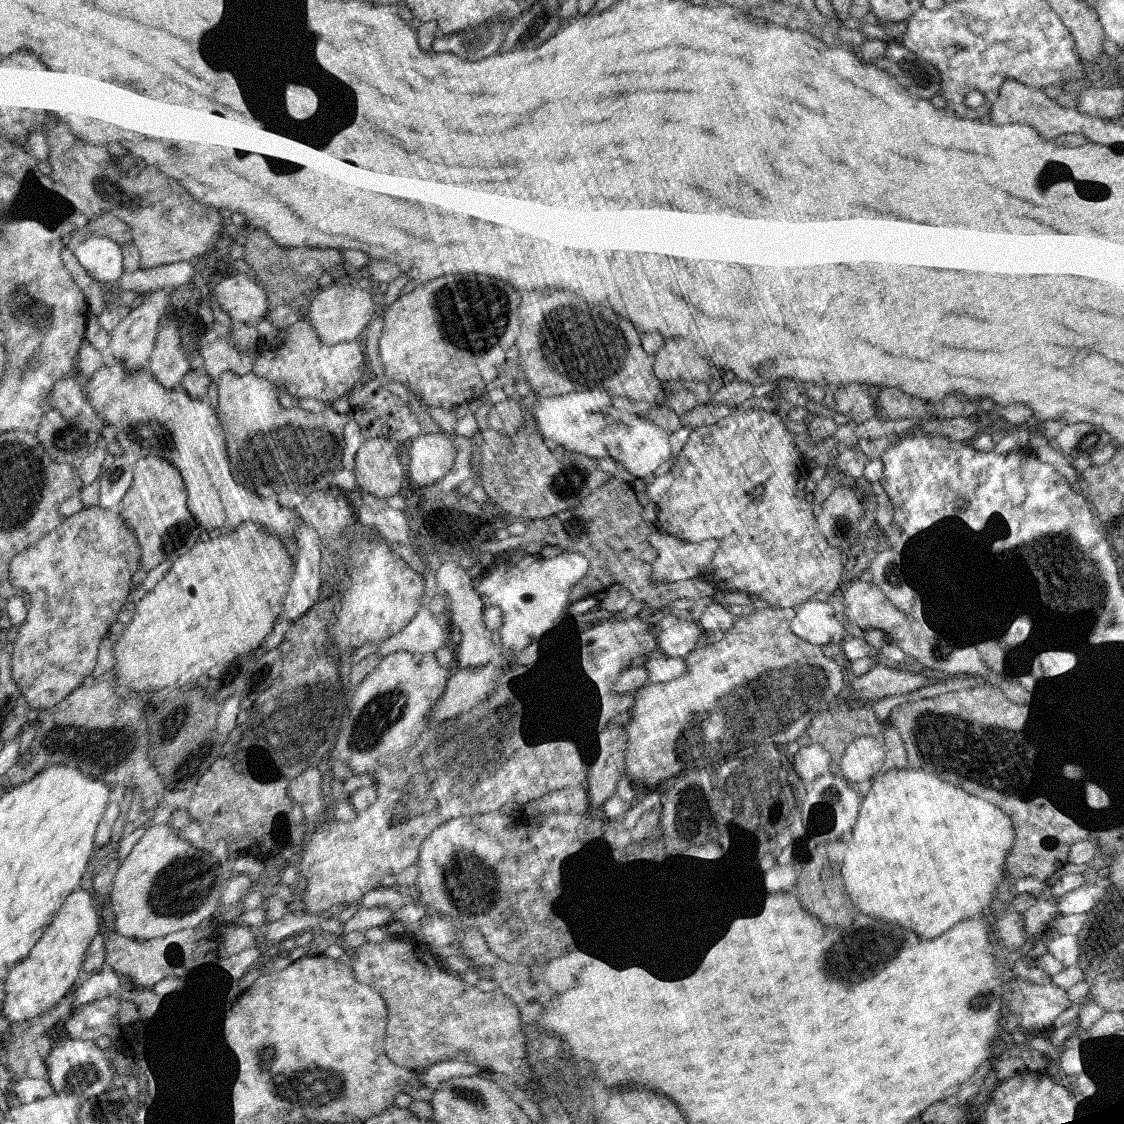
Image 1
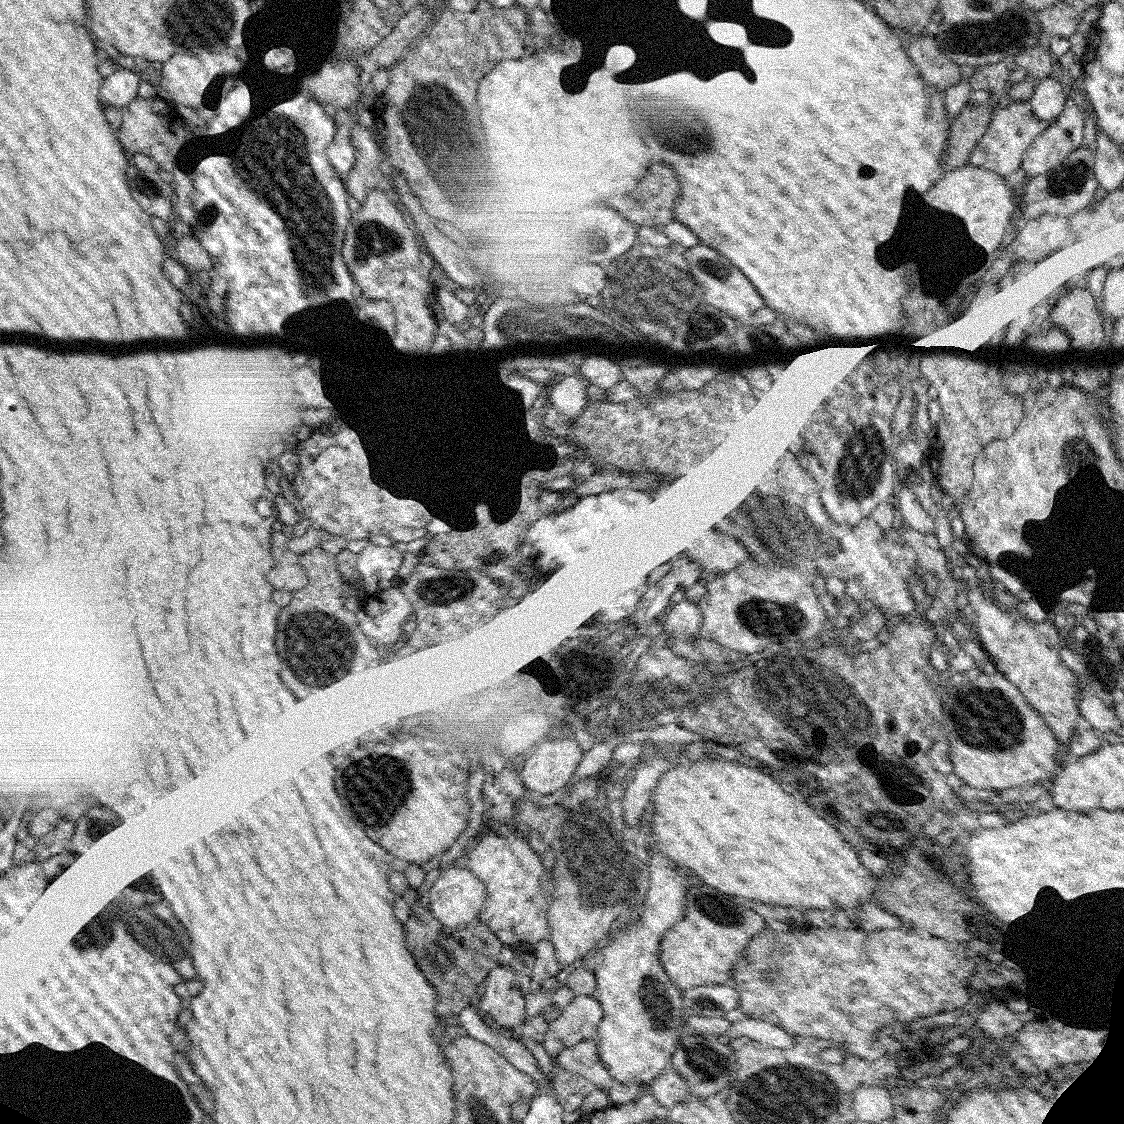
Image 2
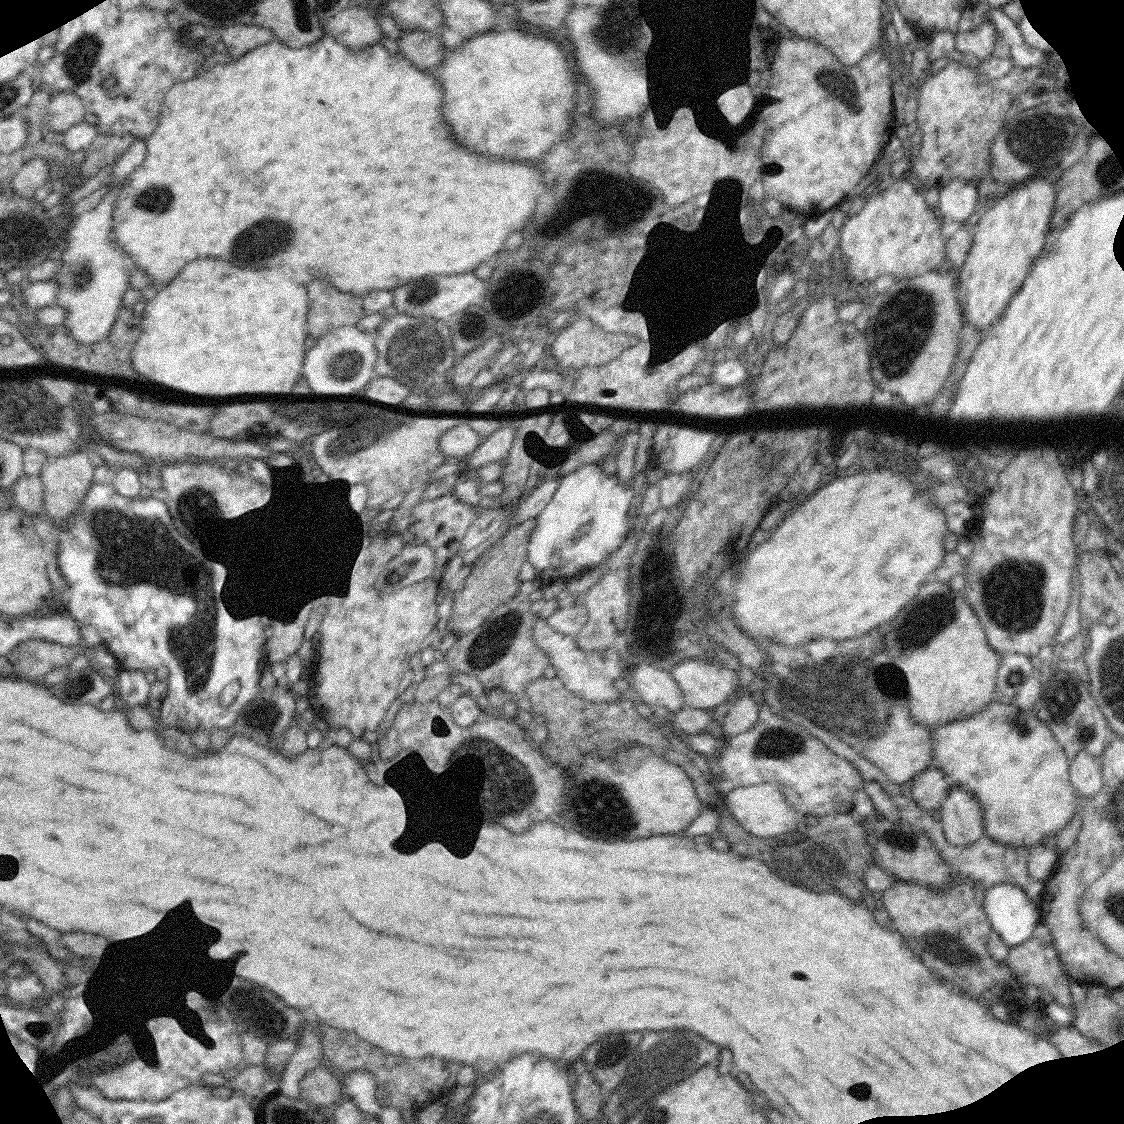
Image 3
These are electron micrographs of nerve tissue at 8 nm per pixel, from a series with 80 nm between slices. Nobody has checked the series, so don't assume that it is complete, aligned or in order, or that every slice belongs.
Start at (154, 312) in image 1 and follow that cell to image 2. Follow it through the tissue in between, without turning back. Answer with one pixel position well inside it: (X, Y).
(581, 1059)

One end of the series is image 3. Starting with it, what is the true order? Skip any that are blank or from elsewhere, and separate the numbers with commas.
3, 2, 1

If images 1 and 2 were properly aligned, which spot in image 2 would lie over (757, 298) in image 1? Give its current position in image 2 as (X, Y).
(210, 533)

